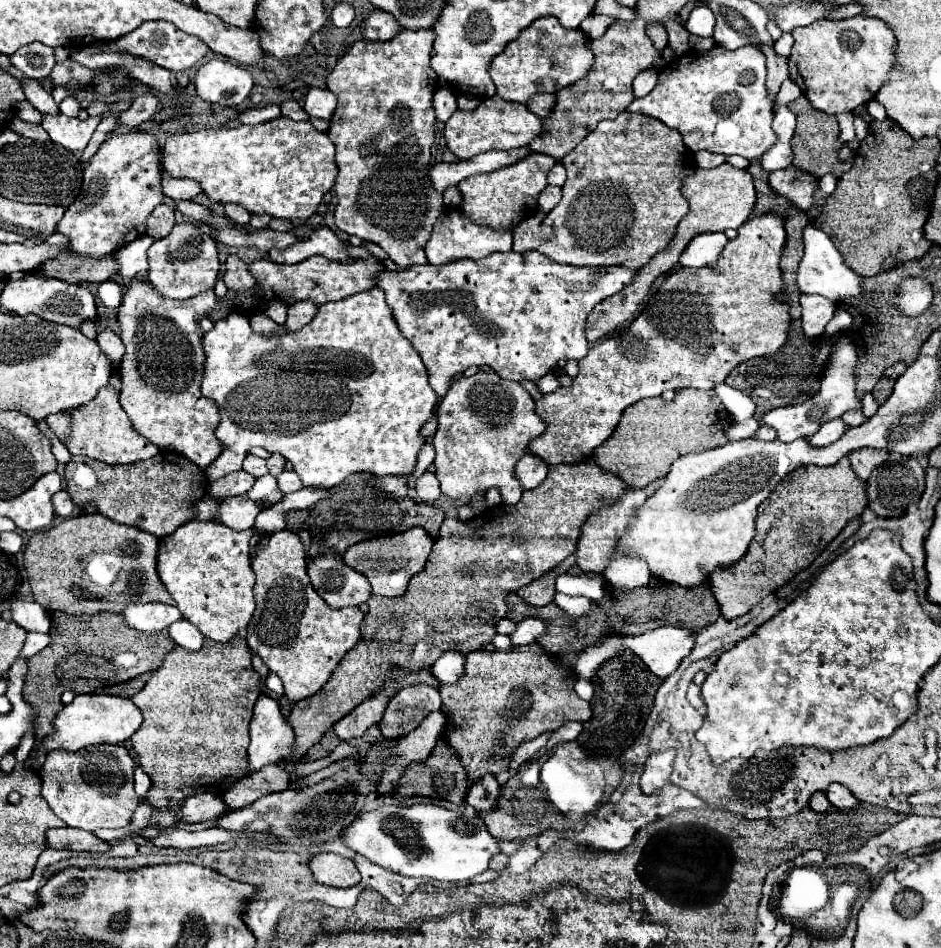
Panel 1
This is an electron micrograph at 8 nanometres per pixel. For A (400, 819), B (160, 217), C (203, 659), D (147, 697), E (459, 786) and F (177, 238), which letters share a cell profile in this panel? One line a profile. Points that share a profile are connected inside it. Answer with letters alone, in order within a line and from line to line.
A
B
C D
E
F

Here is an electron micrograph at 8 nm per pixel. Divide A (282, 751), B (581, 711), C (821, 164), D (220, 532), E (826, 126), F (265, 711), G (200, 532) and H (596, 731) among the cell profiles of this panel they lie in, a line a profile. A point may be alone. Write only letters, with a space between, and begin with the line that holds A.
A F
B
C E
D G
H

